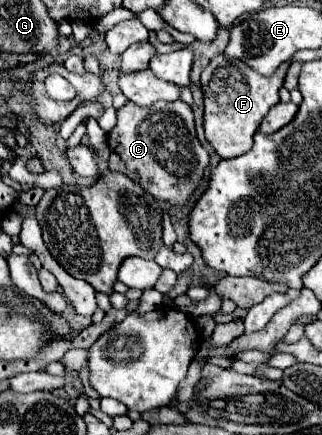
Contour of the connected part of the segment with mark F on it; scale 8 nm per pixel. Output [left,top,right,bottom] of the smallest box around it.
[202,55,292,159]

